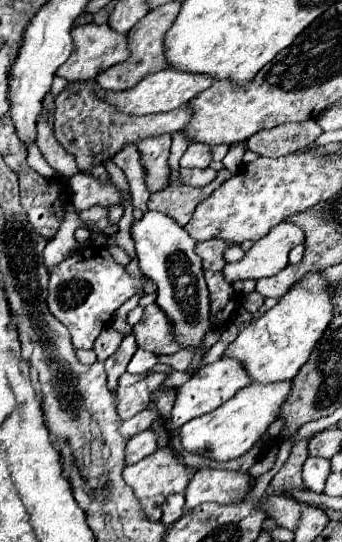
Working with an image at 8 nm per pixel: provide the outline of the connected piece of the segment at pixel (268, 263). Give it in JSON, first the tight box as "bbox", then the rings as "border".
{"bbox":[222,222,304,282],"border":[[[282,222],[268,236],[258,240],[246,256],[236,264],[226,264],[222,274],[228,282],[244,278],[264,278],[276,276],[282,268],[288,266],[288,252],[304,244],[304,232],[292,222]]]}

